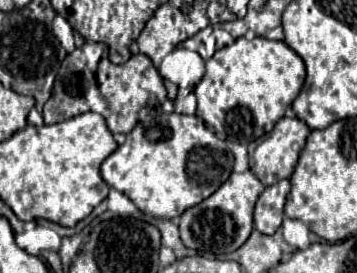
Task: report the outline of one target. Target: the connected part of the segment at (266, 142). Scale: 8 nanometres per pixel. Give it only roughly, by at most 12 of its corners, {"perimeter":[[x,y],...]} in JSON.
{"perimeter":[[280,118],[248,146],[264,186],[290,178],[310,130]]}

